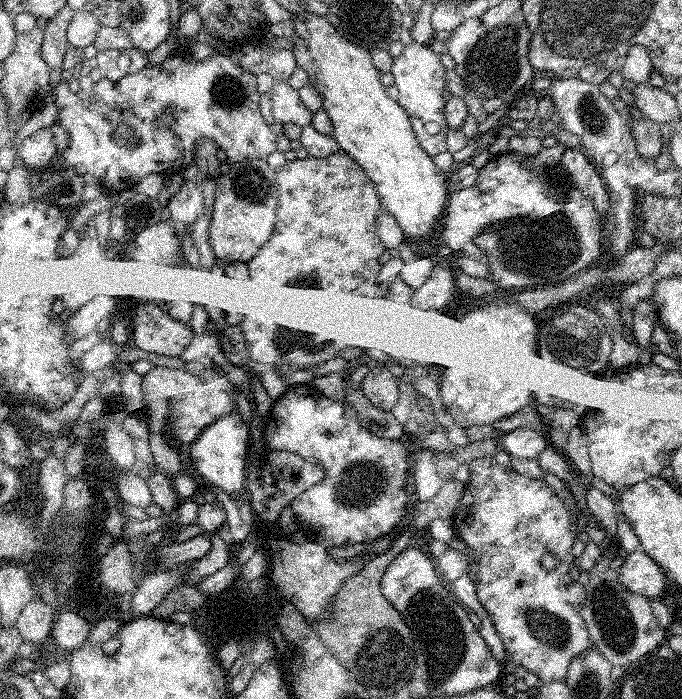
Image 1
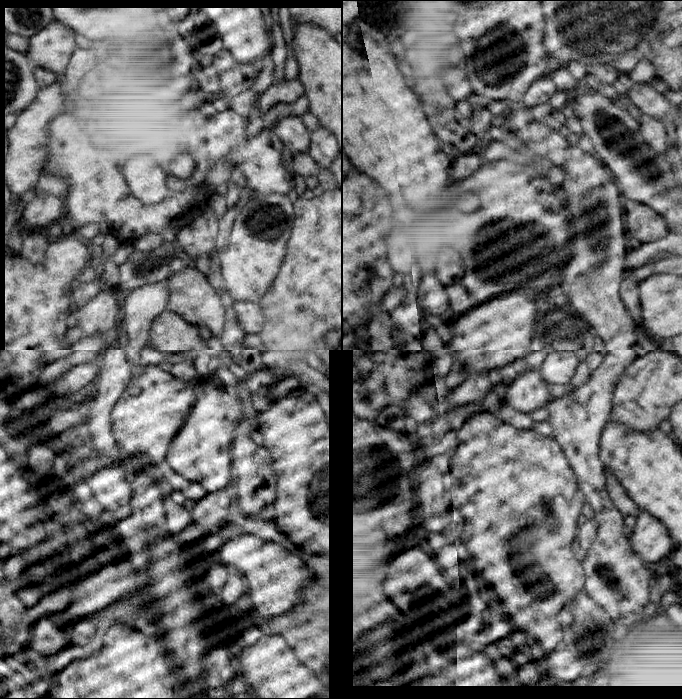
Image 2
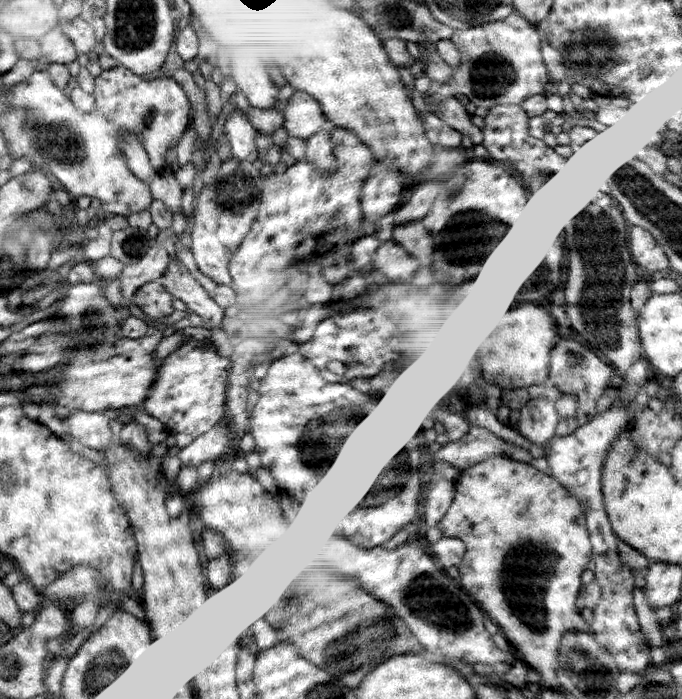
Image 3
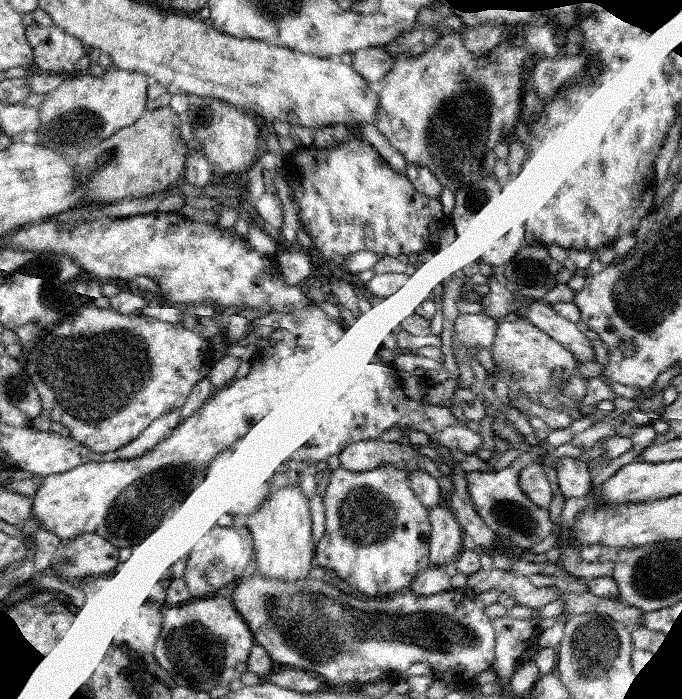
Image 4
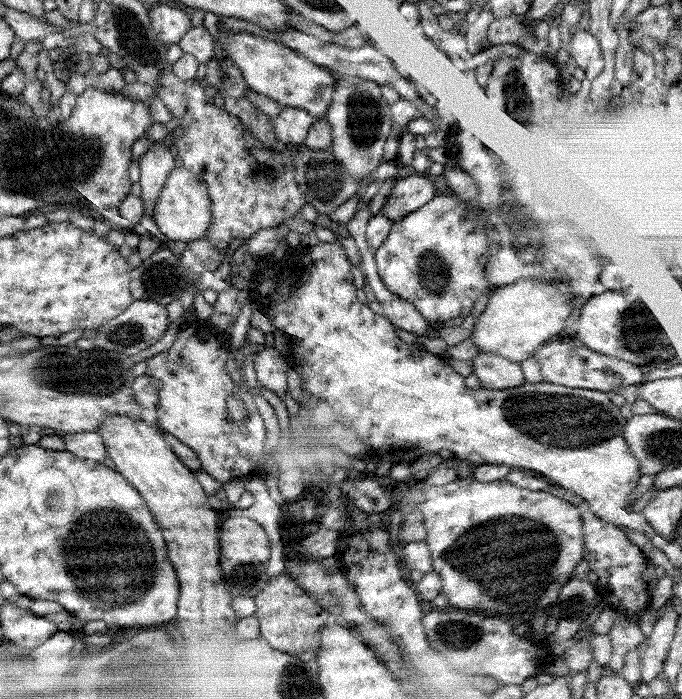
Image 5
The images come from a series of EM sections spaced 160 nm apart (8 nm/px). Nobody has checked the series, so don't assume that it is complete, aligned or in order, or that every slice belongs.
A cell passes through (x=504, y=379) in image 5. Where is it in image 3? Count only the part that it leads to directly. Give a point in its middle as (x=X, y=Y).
(x=538, y=422)

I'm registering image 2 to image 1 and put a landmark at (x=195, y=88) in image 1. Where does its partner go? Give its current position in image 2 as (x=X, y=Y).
(x=208, y=136)

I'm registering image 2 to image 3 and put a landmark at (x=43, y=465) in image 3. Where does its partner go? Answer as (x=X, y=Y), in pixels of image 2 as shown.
(x=54, y=506)

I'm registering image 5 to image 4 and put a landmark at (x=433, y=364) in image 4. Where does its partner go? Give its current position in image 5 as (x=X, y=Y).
(x=270, y=266)

